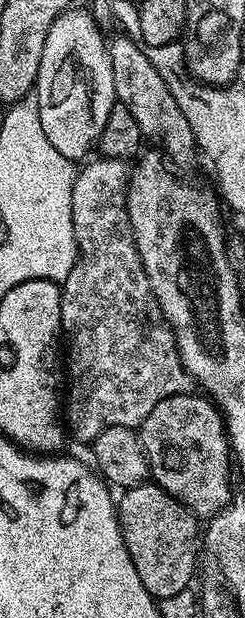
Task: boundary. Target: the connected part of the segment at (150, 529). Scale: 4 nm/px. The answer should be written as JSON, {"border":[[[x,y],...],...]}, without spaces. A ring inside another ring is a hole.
{"border":[[[142,484],[126,489],[116,503],[117,523],[121,526],[123,544],[143,580],[143,588],[154,598],[178,595],[190,589],[193,569],[199,562],[198,519],[179,500],[156,484]]]}

